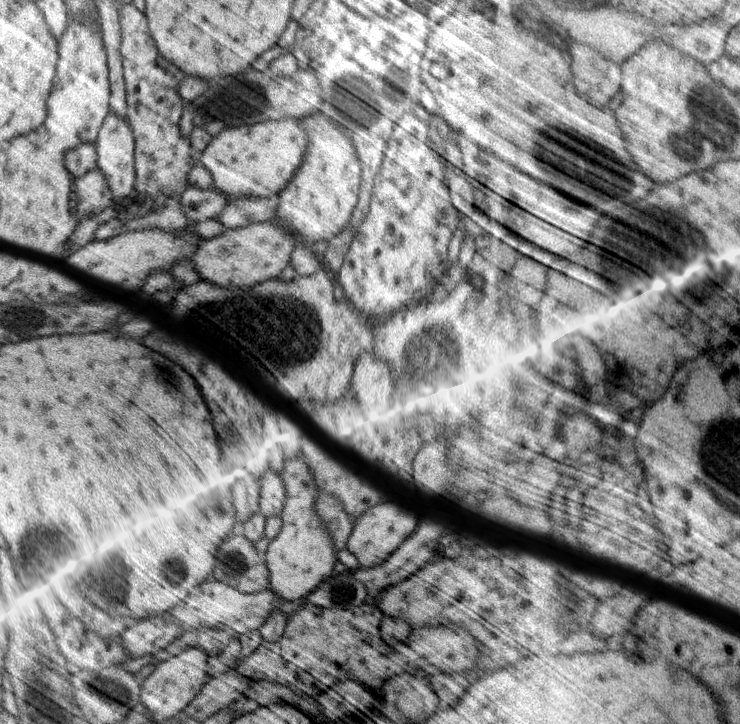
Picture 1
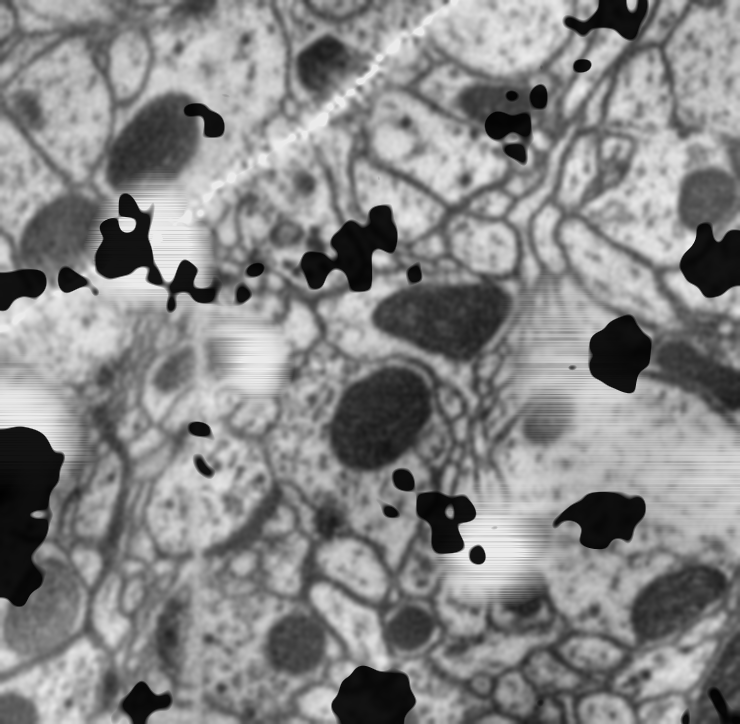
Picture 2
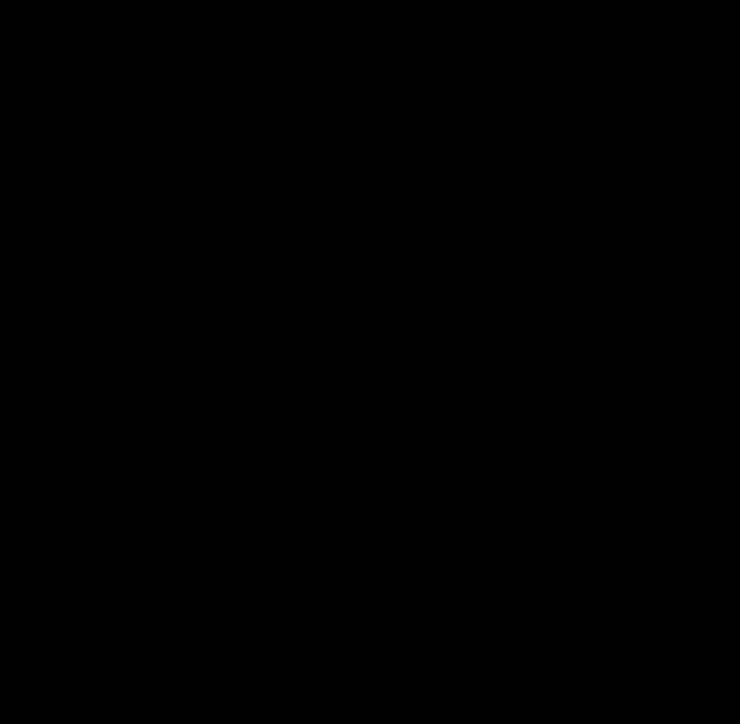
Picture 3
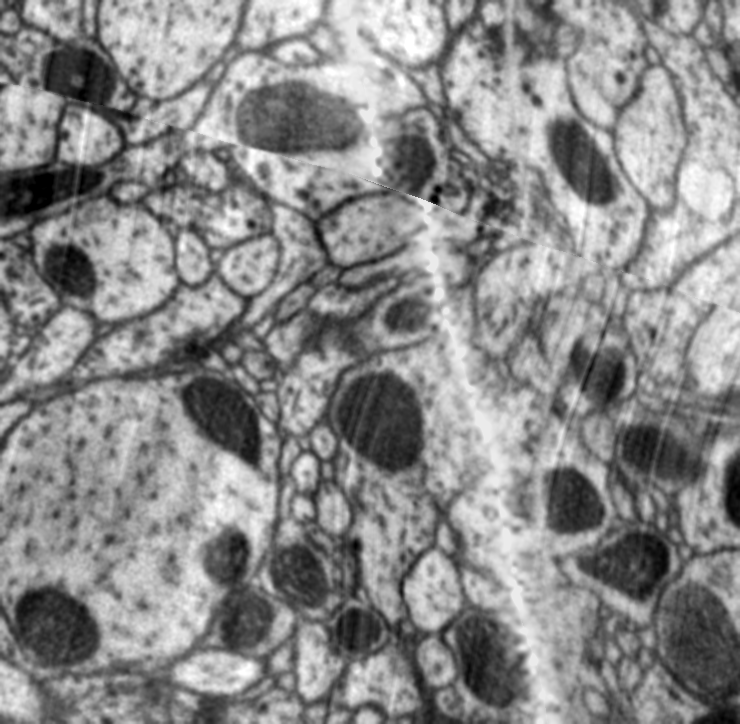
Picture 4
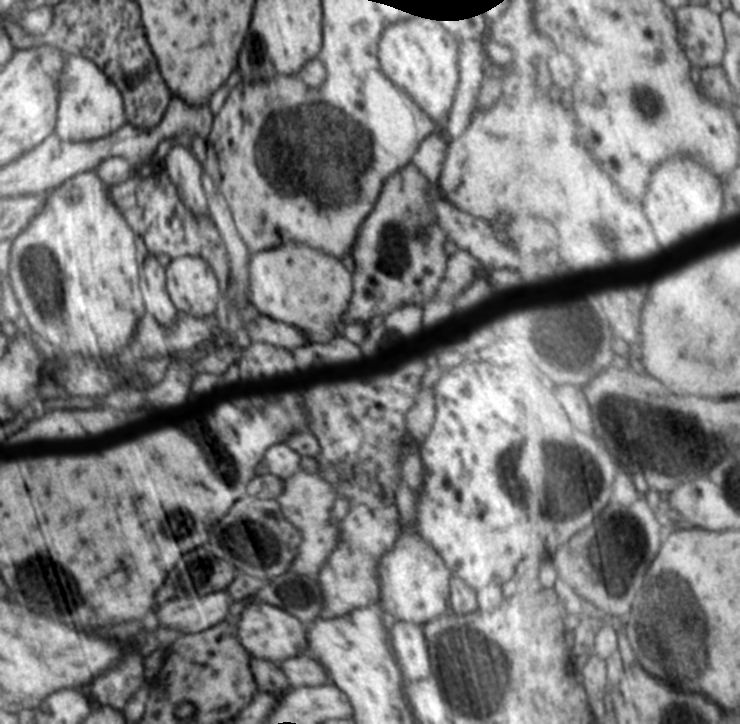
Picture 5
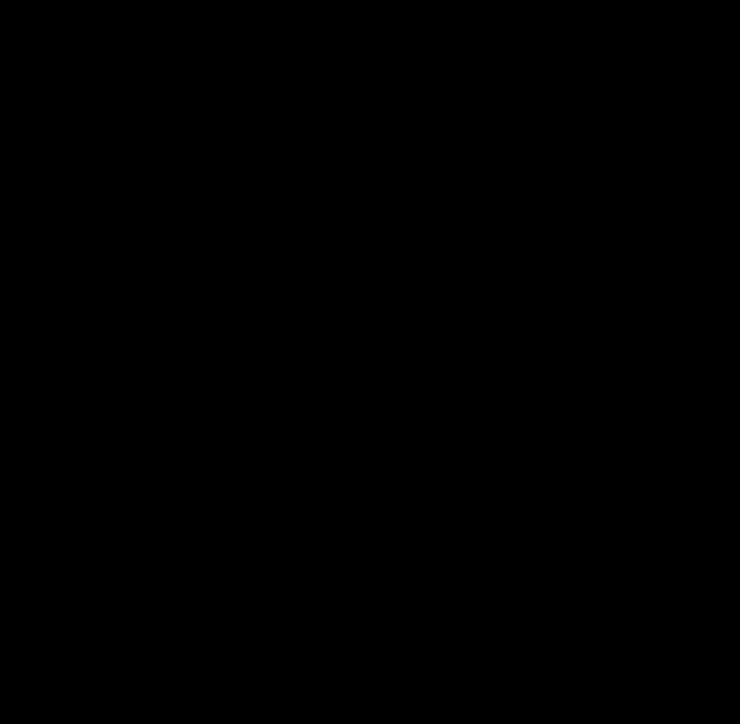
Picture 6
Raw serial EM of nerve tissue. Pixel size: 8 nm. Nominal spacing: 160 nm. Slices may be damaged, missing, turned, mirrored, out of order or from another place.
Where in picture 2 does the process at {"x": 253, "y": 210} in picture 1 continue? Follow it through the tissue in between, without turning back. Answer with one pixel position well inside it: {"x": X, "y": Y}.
{"x": 493, "y": 203}

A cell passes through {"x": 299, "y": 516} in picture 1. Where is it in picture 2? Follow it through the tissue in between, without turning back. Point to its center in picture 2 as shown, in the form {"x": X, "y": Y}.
{"x": 461, "y": 601}

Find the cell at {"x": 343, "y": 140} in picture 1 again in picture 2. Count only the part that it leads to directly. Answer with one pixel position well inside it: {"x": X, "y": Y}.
{"x": 402, "y": 212}

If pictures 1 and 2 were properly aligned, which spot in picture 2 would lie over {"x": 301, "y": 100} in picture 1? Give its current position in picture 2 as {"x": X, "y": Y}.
{"x": 394, "y": 93}

